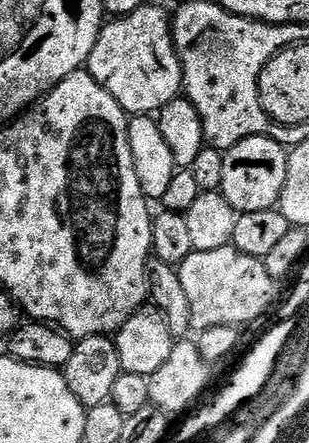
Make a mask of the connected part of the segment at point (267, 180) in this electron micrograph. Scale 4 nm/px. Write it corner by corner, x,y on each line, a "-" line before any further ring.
249,137
236,147
225,150
224,153
224,183
220,192
238,214
264,211
275,208
281,202
284,191
284,179
288,175
288,149
283,142
273,141
271,137

